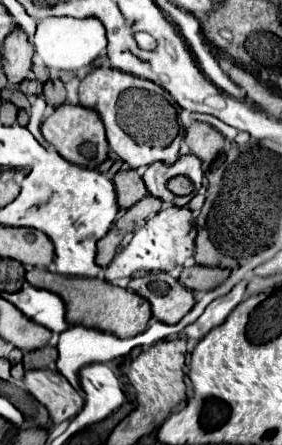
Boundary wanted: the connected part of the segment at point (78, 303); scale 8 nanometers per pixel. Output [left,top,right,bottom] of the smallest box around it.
[26,269,152,337]

